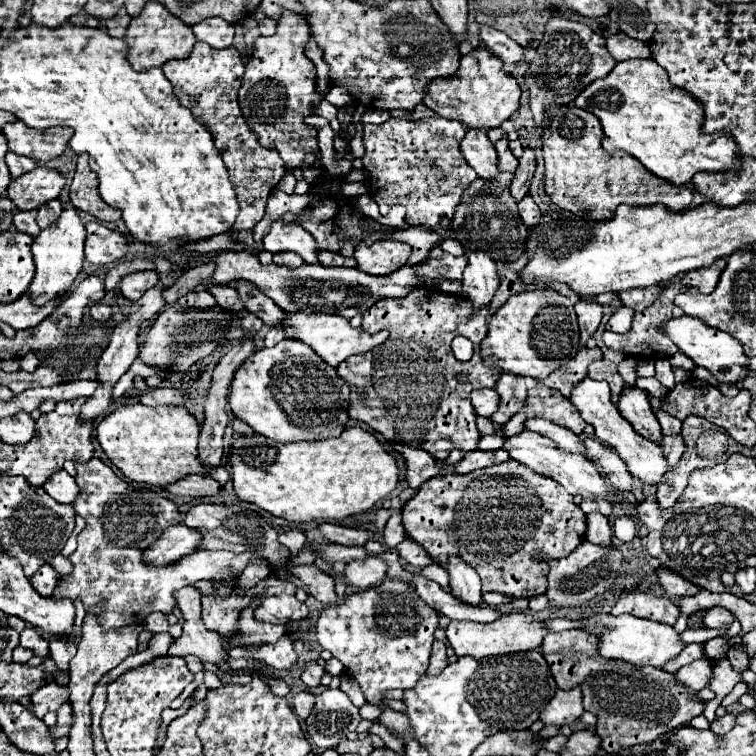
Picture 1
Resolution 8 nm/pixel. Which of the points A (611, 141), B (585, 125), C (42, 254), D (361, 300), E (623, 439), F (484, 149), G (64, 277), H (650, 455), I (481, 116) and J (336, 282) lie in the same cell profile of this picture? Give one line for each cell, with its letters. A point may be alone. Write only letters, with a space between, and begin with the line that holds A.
A
B
C G
D J
E H
F
I

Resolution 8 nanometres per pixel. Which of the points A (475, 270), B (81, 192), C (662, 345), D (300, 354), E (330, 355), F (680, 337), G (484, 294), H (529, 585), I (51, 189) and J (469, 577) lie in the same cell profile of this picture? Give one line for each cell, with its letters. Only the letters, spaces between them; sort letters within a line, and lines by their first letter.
A G
B
C
D
E
F
H
I
J

